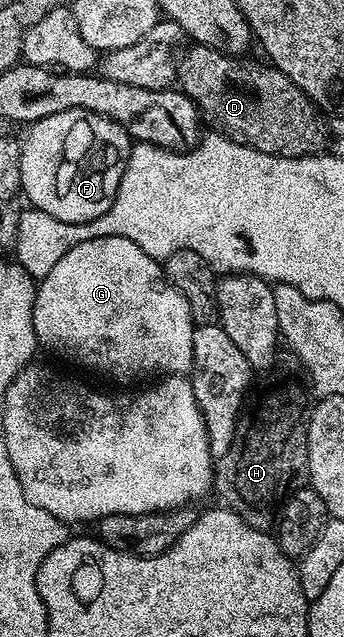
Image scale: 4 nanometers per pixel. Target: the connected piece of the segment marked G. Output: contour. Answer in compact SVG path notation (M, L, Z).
M105 235L88 241L80 241L80 245L68 249L68 253L64 253L64 257L60 257L60 261L56 261L56 265L52 265L50 272L37 284L34 292L33 321L36 337L43 348L47 347L50 351L59 351L60 354L75 359L80 366L91 367L94 371L103 371L104 374L111 375L114 379L142 379L145 375L154 375L150 377L182 375L189 372L194 366L192 333L196 324L190 312L188 301L170 284L163 264L159 260L153 259L148 253L144 253L144 249L140 249L140 245L136 245L128 237Z

